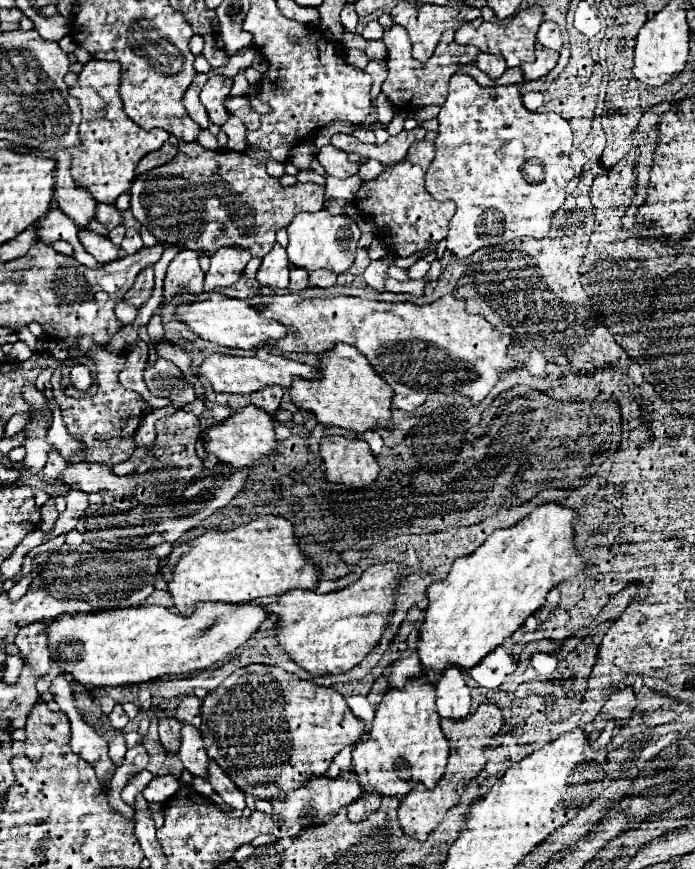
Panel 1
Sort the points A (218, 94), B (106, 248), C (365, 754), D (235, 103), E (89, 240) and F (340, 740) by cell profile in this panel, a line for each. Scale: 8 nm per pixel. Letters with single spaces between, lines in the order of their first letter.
A
B E
C
D
F

